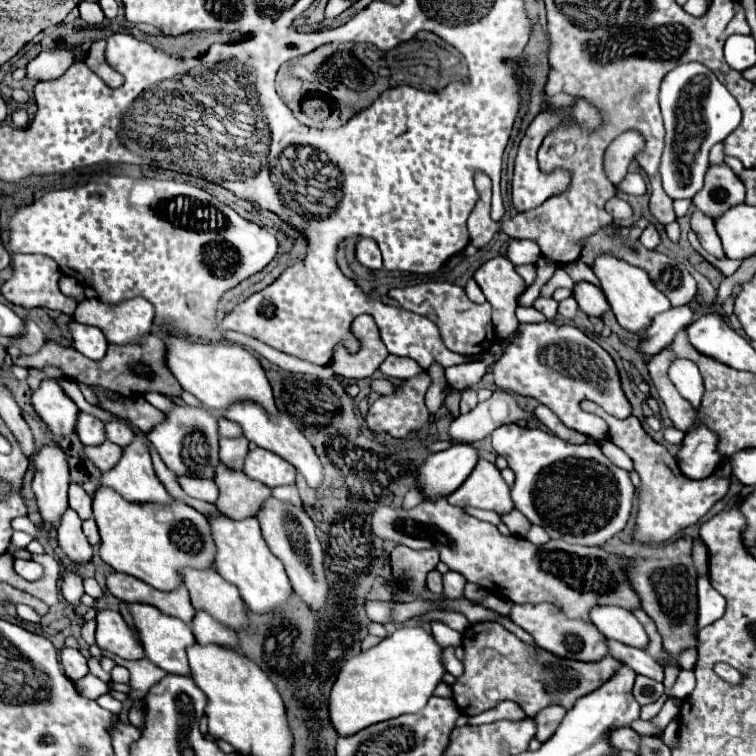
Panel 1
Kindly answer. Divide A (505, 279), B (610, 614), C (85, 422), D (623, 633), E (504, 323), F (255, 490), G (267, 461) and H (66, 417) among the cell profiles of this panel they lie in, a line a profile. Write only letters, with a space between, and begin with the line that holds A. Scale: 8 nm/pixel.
A E
B D
C
F
G
H

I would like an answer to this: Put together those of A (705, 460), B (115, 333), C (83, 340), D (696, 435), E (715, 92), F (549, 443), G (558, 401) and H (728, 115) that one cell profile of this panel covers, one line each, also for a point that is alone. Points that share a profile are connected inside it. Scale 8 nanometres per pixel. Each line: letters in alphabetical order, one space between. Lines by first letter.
A D
B
C
E H
F
G

